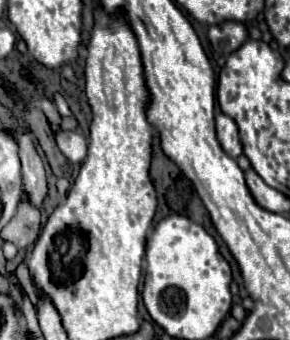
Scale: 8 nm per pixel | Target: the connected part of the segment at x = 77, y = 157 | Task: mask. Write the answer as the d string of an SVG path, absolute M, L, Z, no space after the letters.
M59 131L55 135L57 147L71 163L83 163L87 155L87 139L79 131Z

